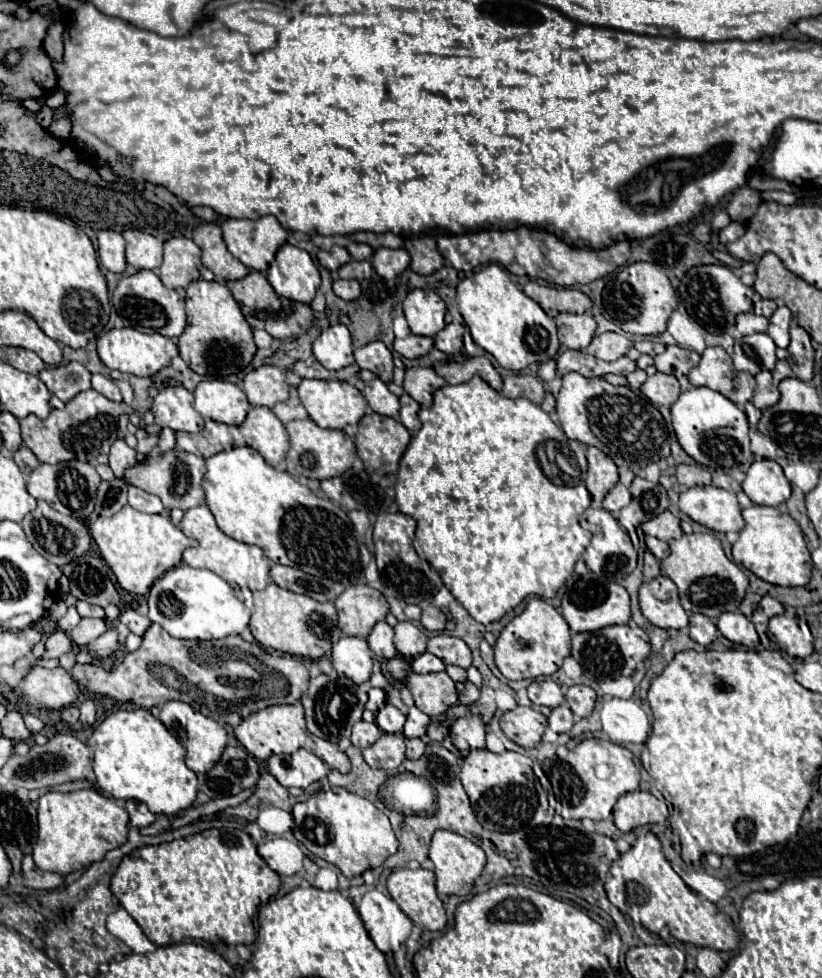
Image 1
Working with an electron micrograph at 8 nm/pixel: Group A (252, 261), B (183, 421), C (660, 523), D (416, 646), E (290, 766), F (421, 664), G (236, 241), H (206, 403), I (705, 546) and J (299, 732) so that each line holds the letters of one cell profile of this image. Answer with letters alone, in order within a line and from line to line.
A G
B
C
D
E
F
H
I
J

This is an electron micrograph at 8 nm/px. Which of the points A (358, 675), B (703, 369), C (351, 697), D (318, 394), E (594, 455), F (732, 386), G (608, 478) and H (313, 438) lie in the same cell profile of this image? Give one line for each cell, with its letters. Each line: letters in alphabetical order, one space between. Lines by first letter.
A
B F
C
D
E G
H

